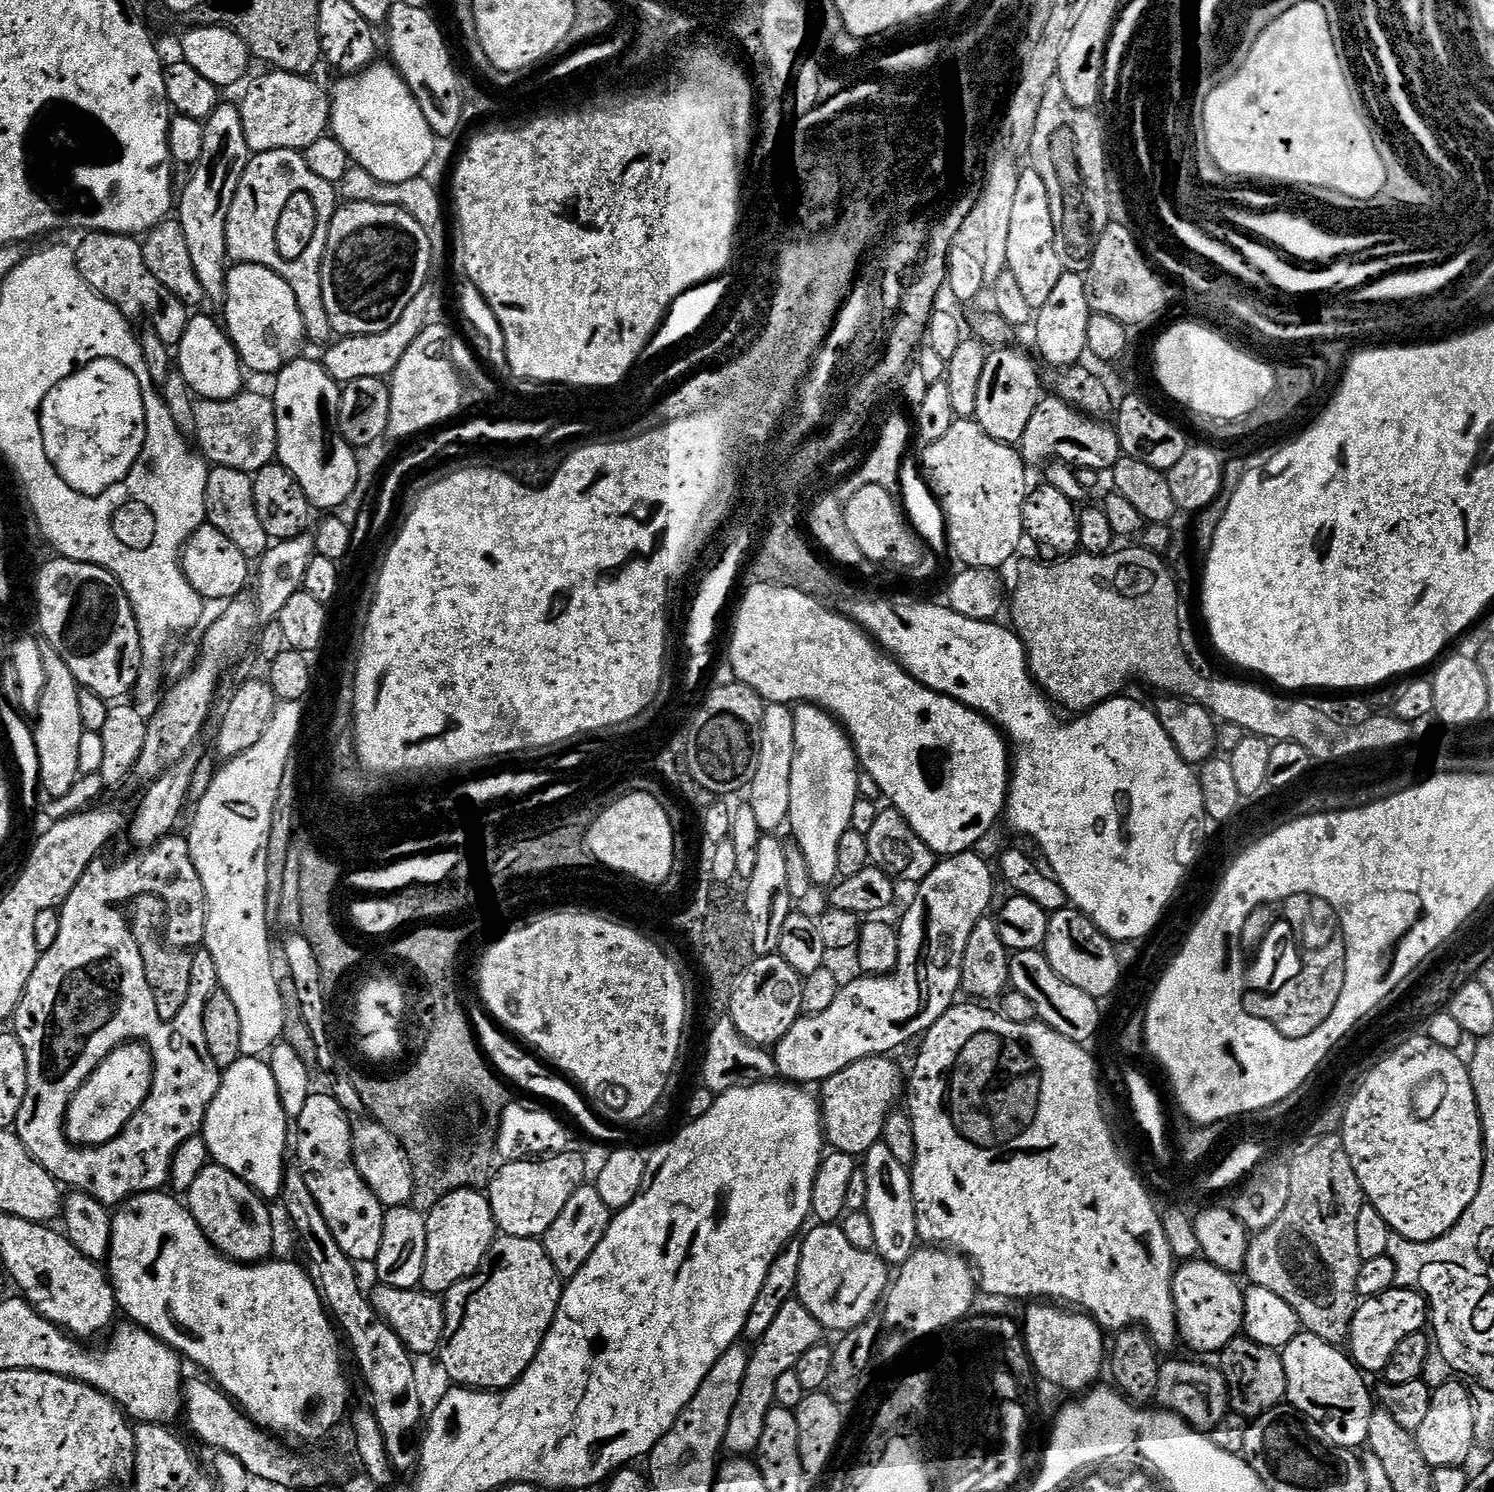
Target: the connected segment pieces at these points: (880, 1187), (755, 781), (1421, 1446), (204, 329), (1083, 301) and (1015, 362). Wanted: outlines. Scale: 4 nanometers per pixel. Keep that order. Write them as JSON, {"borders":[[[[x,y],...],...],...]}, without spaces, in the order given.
{"borders":[[[[881,1142],[870,1146],[870,1150],[864,1153],[862,1178],[866,1182],[866,1211],[870,1223],[874,1225],[874,1251],[884,1259],[885,1264],[902,1265],[918,1247],[916,1211],[909,1169],[902,1162],[897,1162],[894,1153]]],[[[768,704],[762,714],[762,722],[760,723],[760,749],[758,750],[758,758],[756,759],[756,769],[752,775],[752,782],[746,789],[746,803],[753,812],[753,822],[761,833],[776,834],[781,831],[780,827],[785,827],[788,824],[788,815],[790,814],[790,766],[794,766],[794,711],[786,704]]],[[[1450,1380],[1445,1385],[1432,1389],[1430,1411],[1422,1426],[1414,1433],[1418,1442],[1418,1450],[1422,1450],[1422,1458],[1431,1468],[1458,1468],[1467,1465],[1475,1444],[1475,1406],[1472,1393],[1467,1383]]],[[[193,315],[186,326],[186,334],[182,334],[174,360],[193,397],[235,400],[241,395],[240,387],[244,384],[246,372],[240,363],[240,355],[219,319]]],[[[1065,271],[1058,278],[1058,286],[1042,306],[1035,313],[1036,348],[1040,356],[1048,364],[1053,364],[1060,370],[1067,370],[1073,365],[1079,365],[1085,359],[1088,351],[1086,342],[1086,326],[1094,315],[1092,307],[1088,304],[1088,289],[1086,280],[1080,272]]],[[[1012,346],[997,347],[987,353],[985,369],[978,383],[974,419],[986,434],[990,434],[990,438],[1000,444],[1019,445],[1041,398],[1040,376],[1026,353],[1015,352]]]]}

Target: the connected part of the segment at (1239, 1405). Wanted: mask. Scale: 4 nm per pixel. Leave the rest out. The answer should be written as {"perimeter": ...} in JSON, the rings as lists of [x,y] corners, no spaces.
{"perimeter":[[[1241,1334],[1218,1353],[1218,1367],[1228,1387],[1228,1406],[1239,1416],[1255,1418],[1281,1407],[1288,1399],[1283,1355],[1277,1349],[1258,1346]]]}

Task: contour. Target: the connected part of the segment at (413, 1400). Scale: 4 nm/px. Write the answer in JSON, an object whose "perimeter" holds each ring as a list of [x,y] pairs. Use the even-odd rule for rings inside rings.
{"perimeter":[[[298,1166],[284,1169],[283,1200],[284,1212],[300,1239],[301,1250],[304,1251],[303,1263],[308,1277],[319,1290],[324,1307],[338,1325],[346,1344],[348,1339],[348,1344],[356,1355],[356,1364],[360,1367],[361,1378],[364,1379],[364,1392],[368,1395],[366,1406],[373,1412],[378,1426],[381,1427],[389,1462],[397,1473],[415,1473],[420,1462],[418,1433],[426,1416],[426,1408],[424,1412],[420,1405],[420,1384],[416,1381],[416,1368],[412,1365],[414,1357],[400,1341],[396,1331],[374,1311],[366,1292],[360,1289],[357,1265],[338,1246],[338,1242],[334,1242],[334,1234],[330,1234],[330,1226],[326,1226],[326,1218],[322,1218],[322,1210],[318,1210],[318,1202],[314,1202],[314,1194],[310,1194],[310,1186],[306,1186],[304,1172]]]}

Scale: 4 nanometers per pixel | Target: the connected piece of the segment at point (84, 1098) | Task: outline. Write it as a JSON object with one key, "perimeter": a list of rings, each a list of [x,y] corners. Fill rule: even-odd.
{"perimeter":[[[139,1042],[118,1046],[96,1067],[94,1074],[74,1094],[68,1112],[64,1116],[64,1134],[73,1146],[97,1148],[113,1140],[134,1118],[134,1114],[146,1102],[152,1086],[152,1058],[148,1049]]]}

